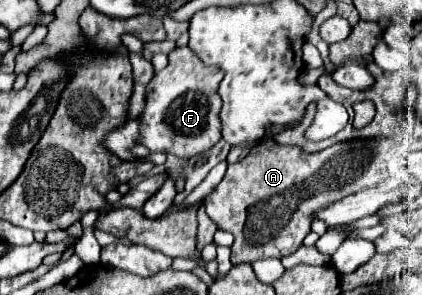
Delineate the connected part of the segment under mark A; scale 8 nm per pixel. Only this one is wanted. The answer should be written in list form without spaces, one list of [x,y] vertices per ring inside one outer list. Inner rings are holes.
[[[382,137],[382,139],[352,139],[338,145],[332,145],[328,149],[316,151],[316,153],[304,153],[298,147],[286,147],[276,143],[264,143],[250,155],[246,155],[242,161],[228,165],[228,171],[216,191],[212,191],[204,199],[204,209],[208,217],[218,223],[220,229],[230,231],[234,235],[232,245],[232,263],[252,263],[256,259],[276,257],[282,259],[284,255],[294,253],[302,239],[310,233],[310,225],[314,221],[314,211],[320,211],[326,207],[326,203],[334,203],[338,199],[344,199],[346,195],[358,193],[362,189],[374,187],[386,179],[386,163],[394,155],[396,147],[400,143],[400,137]],[[276,243],[284,243],[284,247],[276,247]]]

